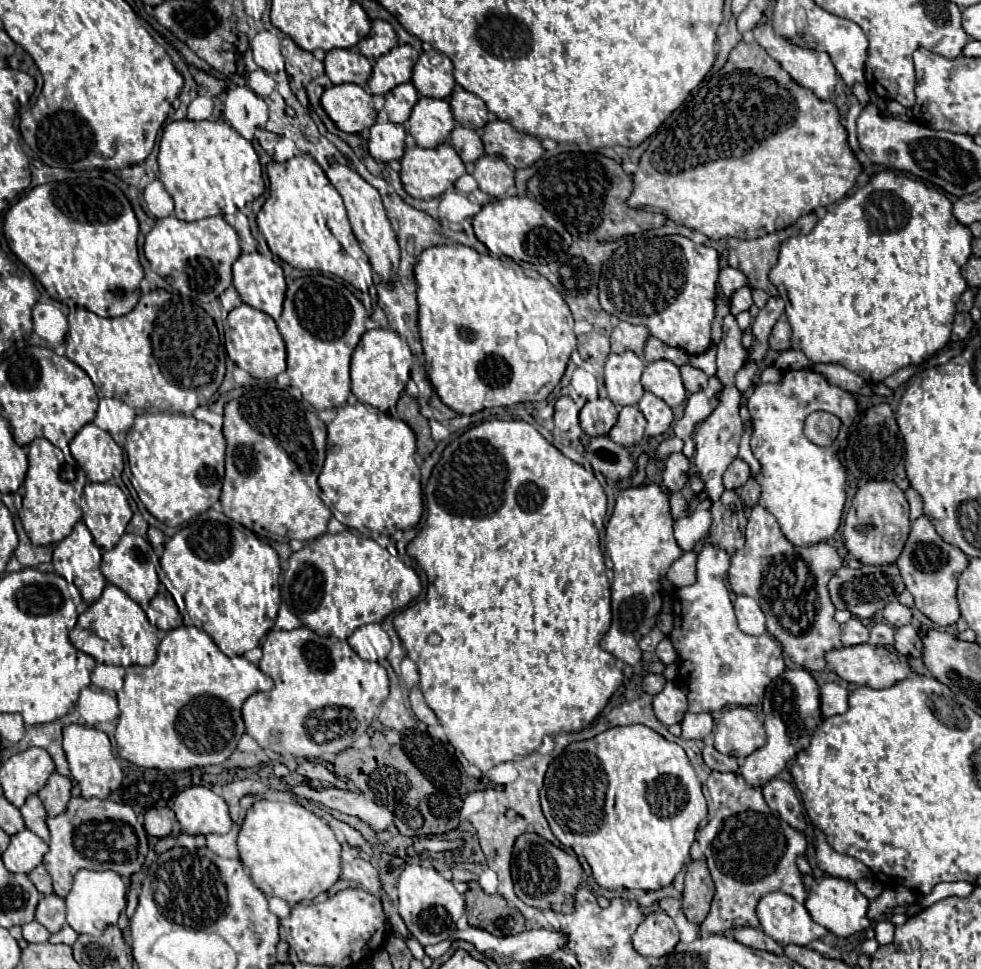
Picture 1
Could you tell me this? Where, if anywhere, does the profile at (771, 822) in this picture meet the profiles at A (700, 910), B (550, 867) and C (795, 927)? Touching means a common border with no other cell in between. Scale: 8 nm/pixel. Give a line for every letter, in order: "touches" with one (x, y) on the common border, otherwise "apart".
A: touches (713, 889)
B: apart
C: touches (772, 892)

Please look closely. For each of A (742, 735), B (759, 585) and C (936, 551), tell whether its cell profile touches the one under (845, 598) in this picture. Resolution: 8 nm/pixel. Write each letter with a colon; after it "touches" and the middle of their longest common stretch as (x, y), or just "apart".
A: apart
B: touches (827, 587)
C: touches (900, 575)

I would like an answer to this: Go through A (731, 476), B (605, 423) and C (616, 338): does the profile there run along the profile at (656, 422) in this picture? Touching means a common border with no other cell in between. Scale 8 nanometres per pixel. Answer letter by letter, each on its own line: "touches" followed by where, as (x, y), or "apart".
A: apart
B: apart
C: apart

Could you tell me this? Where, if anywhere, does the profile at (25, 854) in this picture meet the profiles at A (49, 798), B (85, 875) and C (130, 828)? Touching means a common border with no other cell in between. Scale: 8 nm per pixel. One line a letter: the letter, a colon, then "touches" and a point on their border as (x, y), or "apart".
A: apart
B: apart
C: touches (46, 852)

